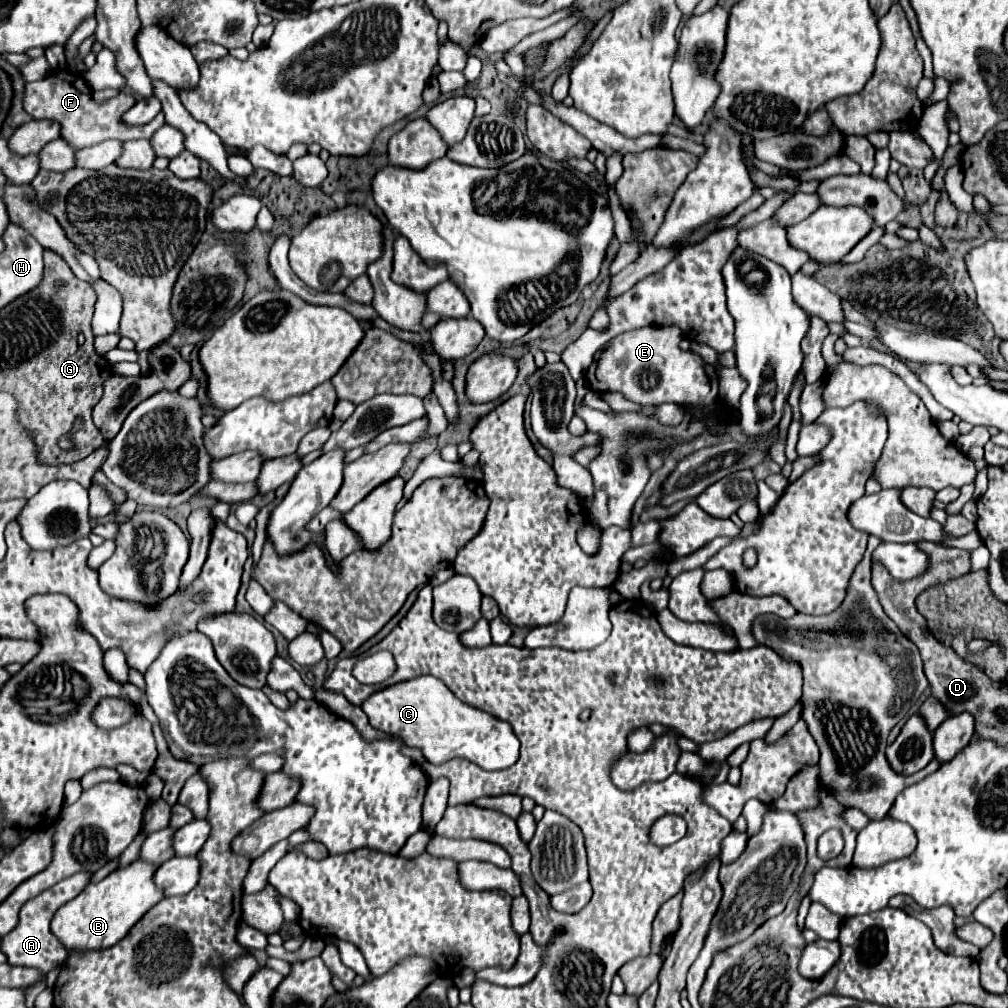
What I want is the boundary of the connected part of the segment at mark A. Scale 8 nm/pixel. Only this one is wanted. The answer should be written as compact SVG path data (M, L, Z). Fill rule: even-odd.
M74 874L58 884L54 884L54 888L48 888L46 892L38 894L34 900L28 900L26 906L20 912L20 922L18 926L8 932L2 938L2 950L8 956L8 964L20 964L20 966L32 966L32 968L40 968L44 974L48 974L56 964L64 962L68 952L64 950L64 946L52 936L50 932L50 920L54 916L54 912L66 904L68 900L72 900L74 896L78 896L84 886L88 884L90 874Z

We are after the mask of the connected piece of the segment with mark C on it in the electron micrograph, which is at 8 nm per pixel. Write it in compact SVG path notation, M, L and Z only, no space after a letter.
M416 676L378 690L362 702L362 710L374 728L402 736L408 744L422 748L432 764L446 764L454 756L466 756L484 770L502 770L518 760L520 740L514 730L506 722L458 700L434 676Z

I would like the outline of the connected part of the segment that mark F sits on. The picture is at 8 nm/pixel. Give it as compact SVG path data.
M68 68L54 70L54 74L48 74L44 80L26 84L26 96L24 96L24 110L36 118L36 120L54 120L60 124L60 138L74 146L74 150L92 146L96 142L102 142L106 138L118 138L118 140L136 140L136 138L150 138L160 126L164 126L164 112L160 112L152 122L138 126L138 128L126 128L120 122L120 114L128 110L134 102L130 94L120 92L116 98L108 102L94 102L90 88L84 84L84 78L80 74L72 74Z

